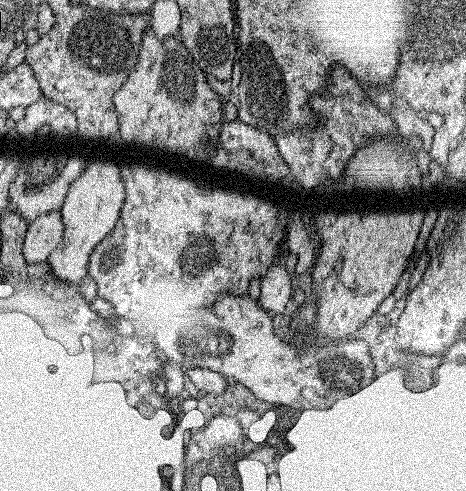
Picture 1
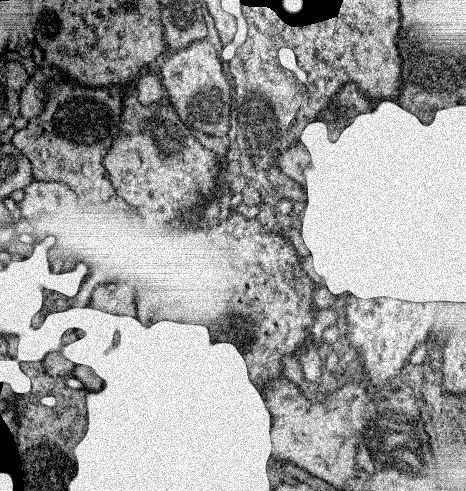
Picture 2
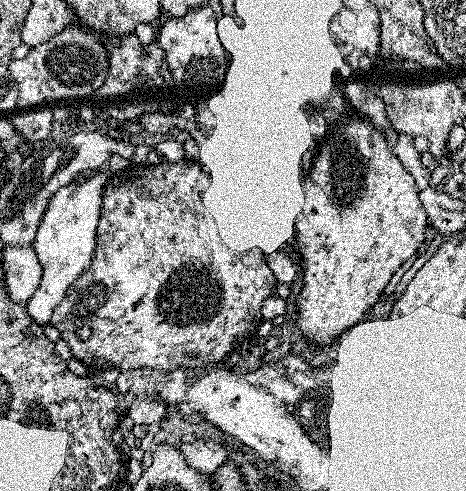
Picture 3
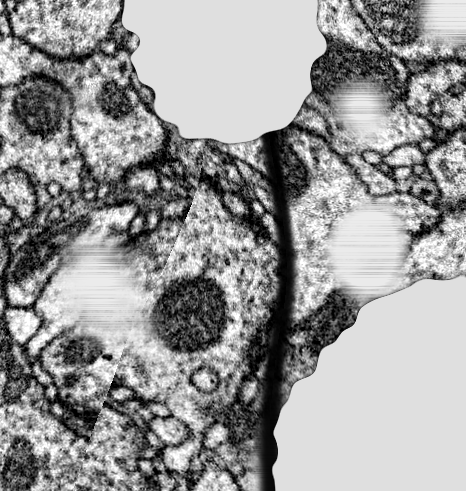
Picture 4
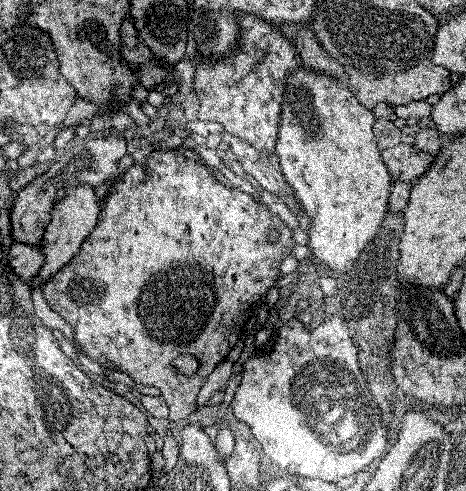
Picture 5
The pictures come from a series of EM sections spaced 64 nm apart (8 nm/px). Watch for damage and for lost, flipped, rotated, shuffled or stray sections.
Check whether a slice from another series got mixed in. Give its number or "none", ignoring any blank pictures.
none

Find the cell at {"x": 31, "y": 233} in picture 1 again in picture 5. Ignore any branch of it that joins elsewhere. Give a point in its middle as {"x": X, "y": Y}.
{"x": 25, "y": 261}

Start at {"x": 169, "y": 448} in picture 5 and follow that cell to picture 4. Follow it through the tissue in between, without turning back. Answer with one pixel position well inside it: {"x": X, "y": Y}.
{"x": 190, "y": 281}

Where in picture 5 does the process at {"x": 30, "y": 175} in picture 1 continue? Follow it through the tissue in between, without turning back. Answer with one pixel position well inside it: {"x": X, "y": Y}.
{"x": 94, "y": 162}

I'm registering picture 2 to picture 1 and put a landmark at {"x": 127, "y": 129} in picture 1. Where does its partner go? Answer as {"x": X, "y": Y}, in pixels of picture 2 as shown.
{"x": 127, "y": 191}

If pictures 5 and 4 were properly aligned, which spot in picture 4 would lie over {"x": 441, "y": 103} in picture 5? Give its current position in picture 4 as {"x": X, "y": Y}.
{"x": 432, "y": 154}

